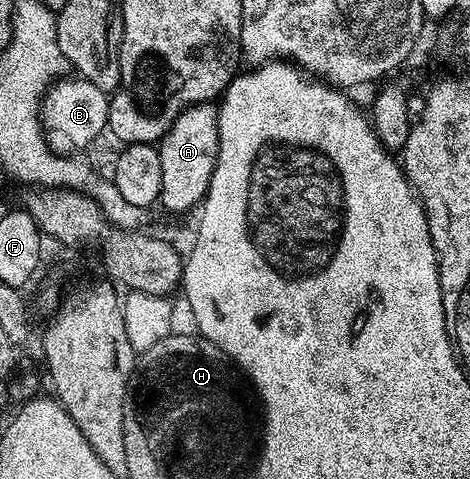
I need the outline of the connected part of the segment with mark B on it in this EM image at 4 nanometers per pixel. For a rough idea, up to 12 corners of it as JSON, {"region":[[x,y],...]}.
{"region":[[63,78],[42,101],[59,156],[86,147],[110,121],[107,92]]}

